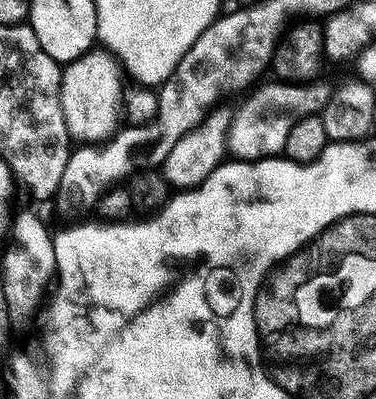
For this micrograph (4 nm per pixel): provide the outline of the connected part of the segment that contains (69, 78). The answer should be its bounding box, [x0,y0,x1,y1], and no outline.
[60,49,122,141]

